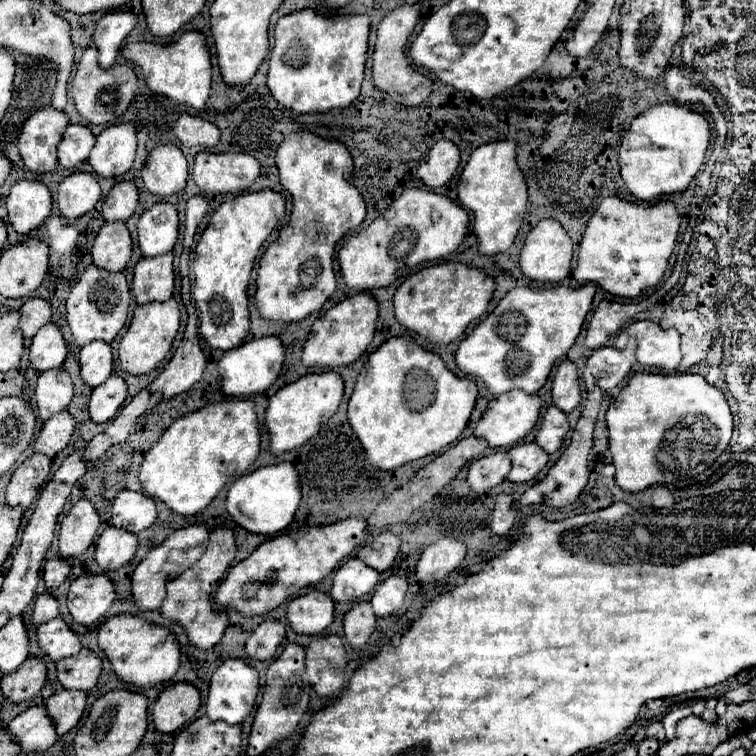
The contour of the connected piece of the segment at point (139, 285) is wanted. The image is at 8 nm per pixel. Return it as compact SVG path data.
M174 252L164 256L142 256L134 268L132 294L138 304L168 300L174 290Z

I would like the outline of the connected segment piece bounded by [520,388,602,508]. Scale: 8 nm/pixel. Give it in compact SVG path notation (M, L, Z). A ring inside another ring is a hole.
M594 388L592 392L588 392L582 416L578 418L578 424L574 428L574 434L570 438L568 448L564 450L564 454L560 456L560 460L550 468L550 472L546 474L544 480L540 480L538 484L534 484L532 488L528 488L522 494L522 498L520 498L522 506L548 504L552 508L564 508L564 506L576 502L576 498L584 490L584 486L588 482L588 476L590 476L590 470L588 470L588 452L592 448L592 432L594 432L594 422L596 422L598 410L600 410L600 402L602 402L602 390L600 388Z

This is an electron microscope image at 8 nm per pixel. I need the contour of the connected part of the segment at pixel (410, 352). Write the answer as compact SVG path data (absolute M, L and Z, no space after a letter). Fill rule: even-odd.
M394 336L372 352L360 370L356 388L348 402L348 420L360 444L364 444L364 450L368 452L368 462L378 470L396 470L456 442L470 420L476 396L478 386L472 380L450 372L438 354L422 348L410 336Z

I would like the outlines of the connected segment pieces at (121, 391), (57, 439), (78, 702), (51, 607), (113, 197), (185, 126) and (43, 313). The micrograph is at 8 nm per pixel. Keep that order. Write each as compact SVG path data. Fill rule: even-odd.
M112 374L112 378L108 378L104 384L96 386L92 390L92 398L90 398L90 416L96 424L102 424L110 418L116 416L118 408L122 406L122 402L128 396L128 384Z
M68 410L58 412L56 416L52 416L50 420L44 422L44 426L36 438L34 450L44 452L46 456L54 458L62 448L66 448L70 436L74 432L74 426L76 426L76 420L70 416Z
M62 688L54 696L50 696L46 706L48 706L50 718L56 724L58 736L64 736L78 724L78 720L82 718L82 712L86 708L86 698L88 698L88 694L84 690L66 690L66 688Z
M50 592L40 594L34 602L34 612L32 612L34 624L42 624L44 620L54 618L56 614L58 614L58 600Z
M130 180L118 182L102 202L102 216L106 222L126 222L138 206L138 188Z
M182 114L178 118L174 134L184 146L212 148L220 140L220 130L212 122L200 116L190 116L190 114Z
M30 298L20 308L20 314L22 314L20 330L24 332L24 338L34 338L38 328L42 328L42 324L50 322L52 308L50 308L48 300L44 300L44 298Z

